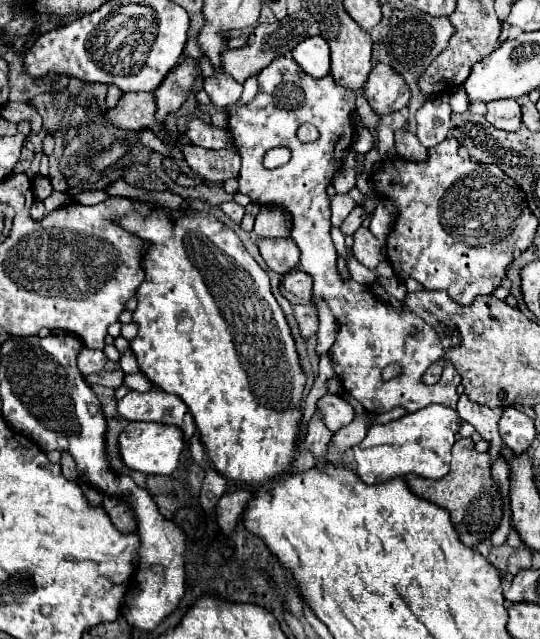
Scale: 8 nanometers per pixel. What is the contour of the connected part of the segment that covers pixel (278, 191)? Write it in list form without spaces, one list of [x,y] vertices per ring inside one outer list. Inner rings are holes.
[[[278,57],[270,65],[266,65],[258,75],[258,93],[248,105],[230,105],[228,107],[228,129],[232,133],[234,147],[238,149],[242,157],[242,169],[238,175],[240,181],[240,193],[246,193],[252,197],[252,201],[260,205],[278,205],[286,209],[292,215],[292,241],[300,249],[300,269],[310,273],[314,279],[314,303],[318,299],[324,299],[330,309],[336,315],[338,321],[338,337],[330,349],[334,369],[336,373],[344,379],[344,389],[354,395],[362,407],[370,413],[386,413],[394,407],[404,407],[408,413],[414,413],[426,405],[440,403],[446,407],[456,409],[458,393],[456,387],[460,385],[460,373],[452,367],[452,363],[444,363],[442,377],[436,385],[424,385],[420,381],[422,373],[436,361],[444,359],[444,347],[440,343],[438,333],[434,331],[432,325],[428,325],[424,319],[420,319],[416,313],[408,311],[406,305],[400,309],[394,309],[390,303],[380,301],[378,297],[372,295],[372,289],[366,285],[358,285],[352,281],[342,281],[338,271],[336,271],[336,249],[330,239],[330,199],[326,195],[326,187],[330,185],[332,175],[342,167],[342,153],[352,145],[352,123],[350,123],[350,113],[354,111],[356,105],[356,93],[354,91],[344,91],[344,87],[332,83],[332,77],[326,75],[322,79],[314,79],[308,73],[304,73],[298,63],[290,57]],[[302,123],[312,123],[318,131],[320,137],[314,143],[300,143],[296,137],[296,129]],[[274,147],[288,147],[292,151],[290,161],[284,167],[278,169],[266,169],[262,165],[262,159],[268,149]],[[390,363],[400,363],[404,373],[398,379],[384,381],[382,379],[382,369]]]

